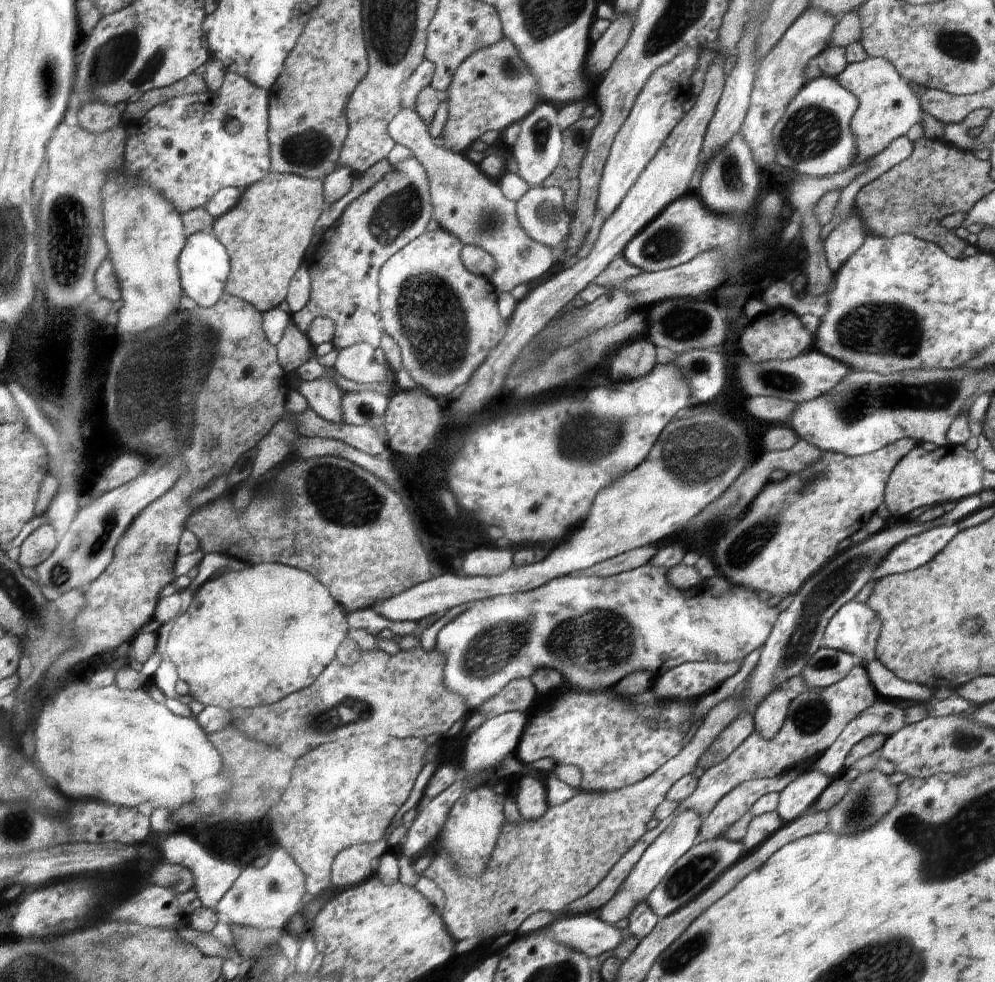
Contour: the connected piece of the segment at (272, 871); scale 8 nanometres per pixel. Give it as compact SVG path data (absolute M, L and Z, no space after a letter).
M280 847L269 856L264 867L249 865L242 869L240 876L234 881L234 888L222 898L216 909L232 926L282 928L296 912L300 912L300 906L304 907L304 902L300 900L304 892L304 872L290 858L288 851Z

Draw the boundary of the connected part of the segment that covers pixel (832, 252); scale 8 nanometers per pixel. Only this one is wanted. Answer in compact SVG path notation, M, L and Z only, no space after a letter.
M854 213L824 240L826 263L833 274L838 273L845 263L865 245L864 226L858 214Z

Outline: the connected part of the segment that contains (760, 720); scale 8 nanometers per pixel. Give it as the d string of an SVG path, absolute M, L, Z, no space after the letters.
M775 689L766 699L757 706L754 720L755 728L766 739L776 736L787 716L789 703L786 689Z

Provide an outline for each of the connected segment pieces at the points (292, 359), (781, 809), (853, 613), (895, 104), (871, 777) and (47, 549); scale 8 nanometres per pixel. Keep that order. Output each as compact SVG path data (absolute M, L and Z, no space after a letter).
M292 320L277 348L281 366L291 374L294 374L299 366L305 364L315 350L306 334L300 332Z
M813 768L799 775L789 786L779 793L777 814L784 824L805 816L815 806L820 794L826 790L828 776Z
M853 599L830 618L822 638L822 647L855 654L868 662L876 658L880 632L878 614L866 602Z
M867 57L865 60L849 63L844 71L836 78L837 82L848 91L852 91L858 98L858 110L852 116L851 130L856 136L857 158L855 164L861 164L862 161L868 161L876 157L886 147L898 137L906 135L907 132L916 125L925 124L926 110L920 106L918 98L912 94L908 88L906 80L900 78L901 74L895 69L893 64L885 57Z
M878 770L863 773L852 781L849 792L830 811L828 829L838 834L857 834L873 828L893 807L897 798L897 786L889 782L889 776Z
M47 523L38 528L28 540L21 542L20 562L24 567L40 567L58 549L56 528Z

